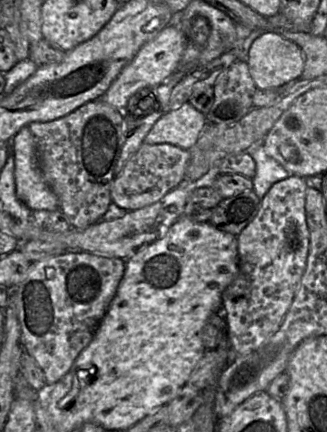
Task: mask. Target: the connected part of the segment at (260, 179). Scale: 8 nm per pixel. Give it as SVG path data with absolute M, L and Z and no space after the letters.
M262 144L255 145L247 153L256 163L253 190L261 200L273 184L291 176L279 162L266 154Z

